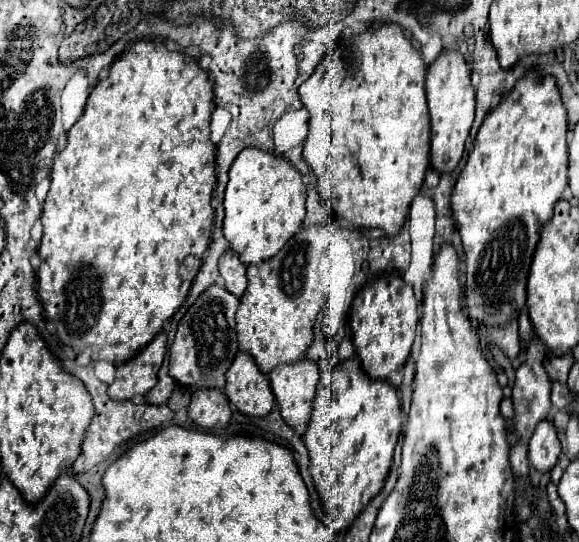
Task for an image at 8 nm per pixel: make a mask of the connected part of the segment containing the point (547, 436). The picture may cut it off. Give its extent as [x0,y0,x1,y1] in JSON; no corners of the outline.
[529,420,561,472]

